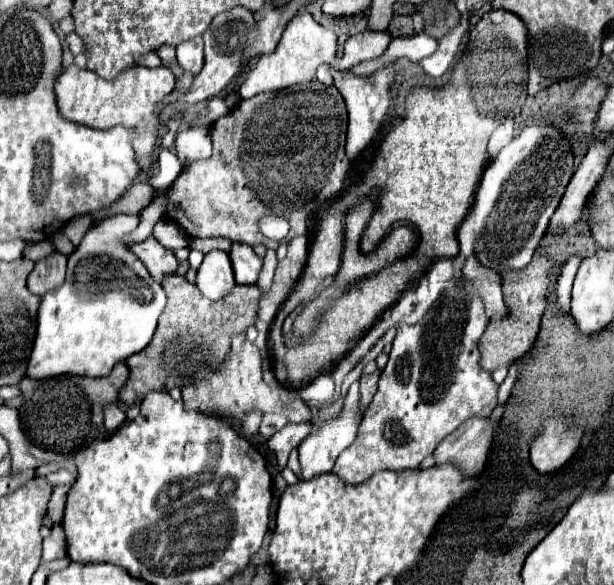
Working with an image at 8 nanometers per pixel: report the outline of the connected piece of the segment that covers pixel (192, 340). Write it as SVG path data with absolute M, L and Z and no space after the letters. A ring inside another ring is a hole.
M165 274L163 288L167 292L167 306L159 318L157 334L153 336L153 342L141 354L133 354L133 358L127 358L127 366L131 370L127 386L121 390L121 402L135 404L143 400L143 396L151 390L169 392L173 388L173 376L175 376L175 388L183 386L185 376L191 372L199 372L205 364L215 362L215 368L221 366L221 360L225 360L225 354L229 352L229 342L233 334L243 334L251 324L257 320L259 310L259 296L261 290L253 286L235 286L225 298L211 302L205 298L195 284L191 284L185 276L177 274ZM207 352L201 360L205 362L193 362L199 358L199 354Z

